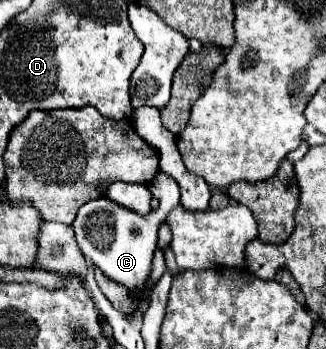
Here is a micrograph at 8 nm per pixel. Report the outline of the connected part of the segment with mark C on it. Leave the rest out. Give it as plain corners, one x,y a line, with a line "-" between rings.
169,177
169,197
163,199
163,203
155,211
149,211
147,215
139,215
107,197
89,201
79,209
73,221
77,243
83,255
93,265
97,265
111,281
123,285
133,297
147,299
149,297
147,279
151,273
153,253
157,249
157,231
159,225
165,221
167,213
177,203
179,203
179,185
177,181
173,181
173,177

